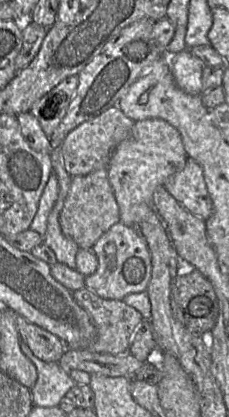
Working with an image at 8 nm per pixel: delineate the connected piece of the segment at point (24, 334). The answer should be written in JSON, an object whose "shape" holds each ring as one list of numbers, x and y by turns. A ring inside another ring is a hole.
{"shape":[[17,316,16,325,20,343,25,342,40,360,58,363,67,348,61,339,21,316]]}

